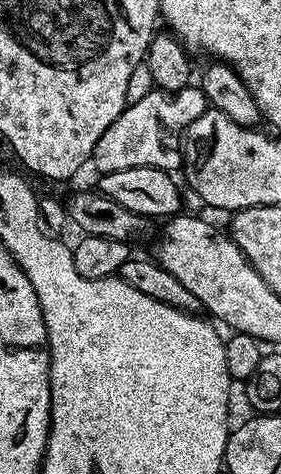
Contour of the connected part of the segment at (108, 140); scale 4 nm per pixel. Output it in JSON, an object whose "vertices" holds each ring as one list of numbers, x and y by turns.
{"vertices":[[189,85,176,94,166,94,163,90,157,89,151,90,137,103,128,105,123,110,123,114,117,116,117,120,113,120,113,124,109,124,109,128,105,128,105,136,101,136,101,140,97,140,95,145,93,166,99,169,100,175,121,172,121,168,157,168,168,172,178,171,183,164,182,144,189,124,193,120,197,120,197,116,201,116,208,108,207,97,203,94,202,89,196,88,194,85]]}

